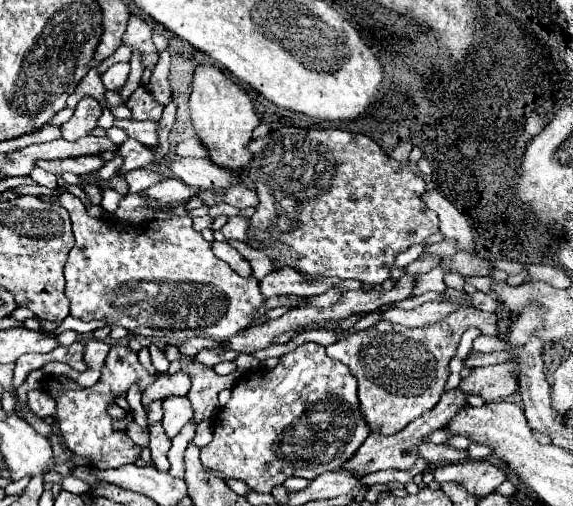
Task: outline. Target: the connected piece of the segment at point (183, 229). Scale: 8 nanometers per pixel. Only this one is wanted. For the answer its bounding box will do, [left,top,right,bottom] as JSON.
[55,193,265,347]

